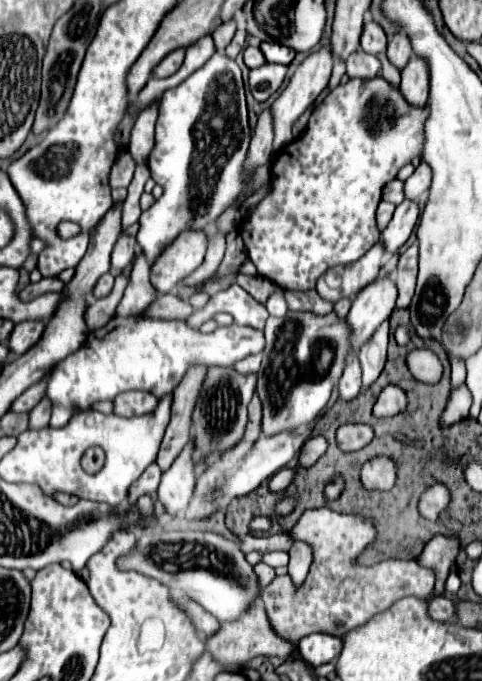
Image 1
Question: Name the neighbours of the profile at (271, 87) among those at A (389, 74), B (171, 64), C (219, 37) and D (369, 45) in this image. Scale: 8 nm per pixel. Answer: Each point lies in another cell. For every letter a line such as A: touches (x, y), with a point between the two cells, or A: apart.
A: apart
B: apart
C: apart
D: apart

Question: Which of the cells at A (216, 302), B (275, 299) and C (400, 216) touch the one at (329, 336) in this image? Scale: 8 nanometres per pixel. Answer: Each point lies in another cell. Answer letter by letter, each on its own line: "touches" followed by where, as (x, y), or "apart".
A: touches (265, 323)
B: touches (279, 316)
C: apart

